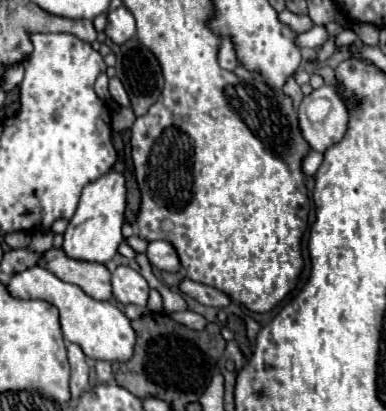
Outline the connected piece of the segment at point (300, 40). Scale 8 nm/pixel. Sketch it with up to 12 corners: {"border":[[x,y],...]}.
{"border":[[323,26],[297,34],[299,48],[319,48],[327,40]]}

